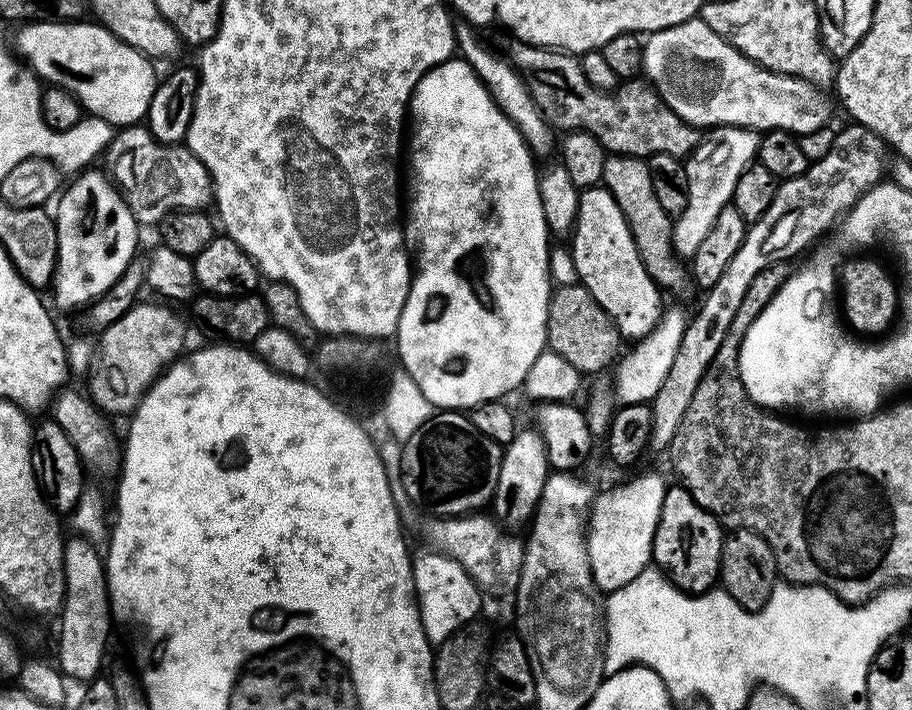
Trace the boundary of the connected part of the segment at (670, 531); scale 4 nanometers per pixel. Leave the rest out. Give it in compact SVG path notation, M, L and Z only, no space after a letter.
M681 485L665 489L658 526L652 543L653 565L679 590L690 595L709 591L719 577L724 528L708 511L702 510Z

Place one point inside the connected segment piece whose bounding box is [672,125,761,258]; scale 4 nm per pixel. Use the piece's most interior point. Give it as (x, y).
(713, 169)

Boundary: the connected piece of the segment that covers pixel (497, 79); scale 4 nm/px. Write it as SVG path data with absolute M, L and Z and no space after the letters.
M460 22L455 25L456 48L459 55L472 67L472 71L480 81L484 83L484 88L492 96L493 102L500 107L504 117L512 123L518 130L518 134L524 140L528 151L533 157L553 155L554 149L558 144L558 136L551 124L545 120L538 110L526 82L516 71L515 66L510 63L503 55L499 56L496 52L491 52L482 41L476 37L477 29L467 22Z

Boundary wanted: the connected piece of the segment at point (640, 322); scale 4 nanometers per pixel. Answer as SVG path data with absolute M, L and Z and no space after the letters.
M604 186L585 188L579 193L572 238L572 264L579 283L590 290L602 310L616 324L625 341L637 342L649 335L661 320L661 289L657 287L639 256L626 217L618 202Z

